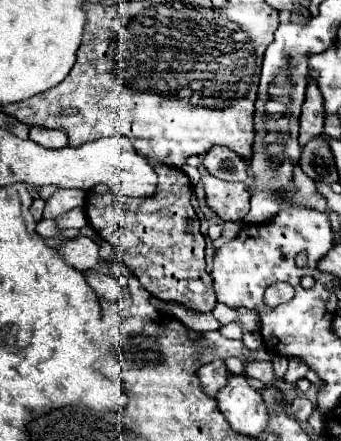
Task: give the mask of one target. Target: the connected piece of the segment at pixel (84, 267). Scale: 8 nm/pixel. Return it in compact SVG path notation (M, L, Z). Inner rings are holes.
M77 235L73 239L67 239L65 243L59 243L57 247L59 257L65 257L65 263L71 265L73 269L85 273L89 269L93 269L99 263L99 247L95 245L95 241L91 241L89 237Z

